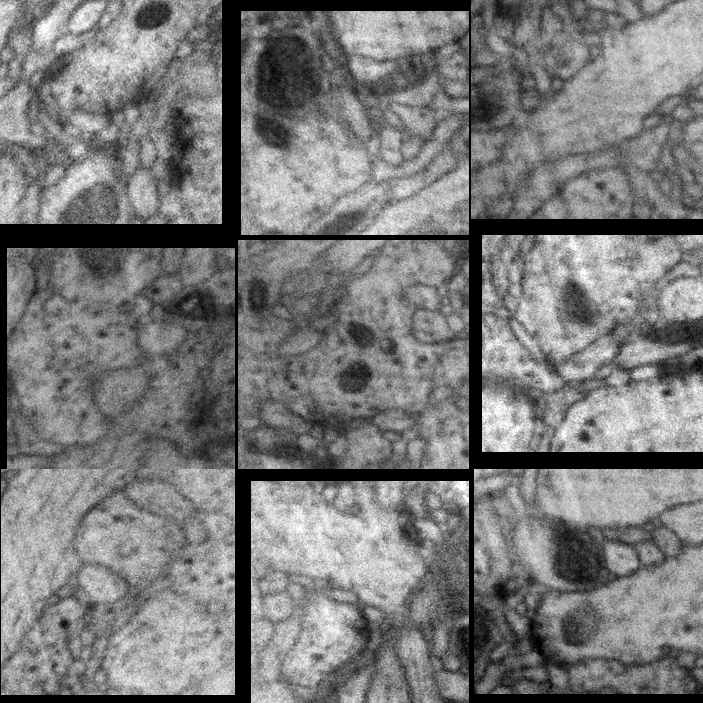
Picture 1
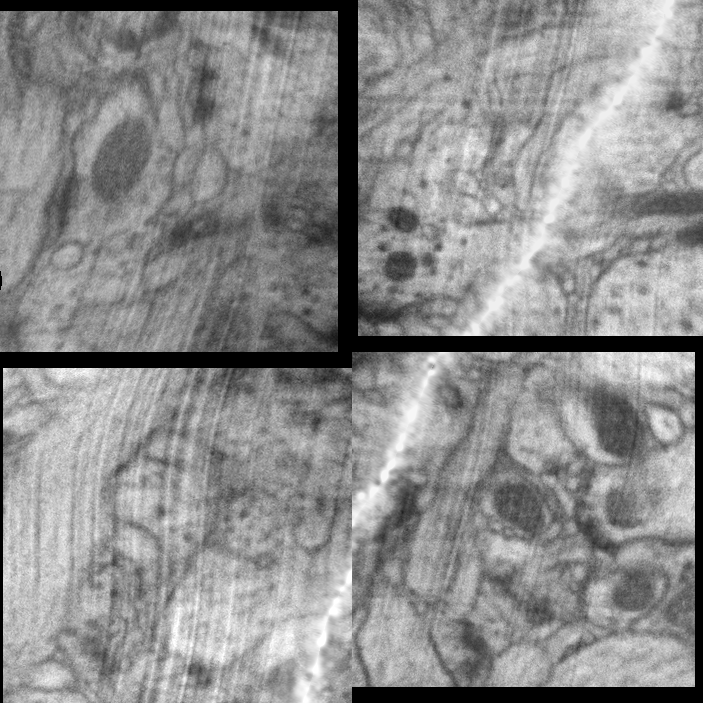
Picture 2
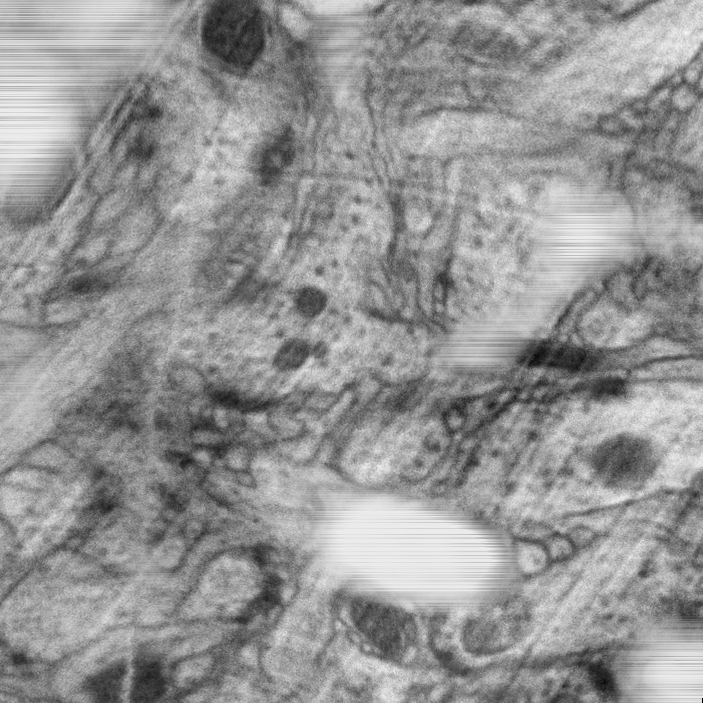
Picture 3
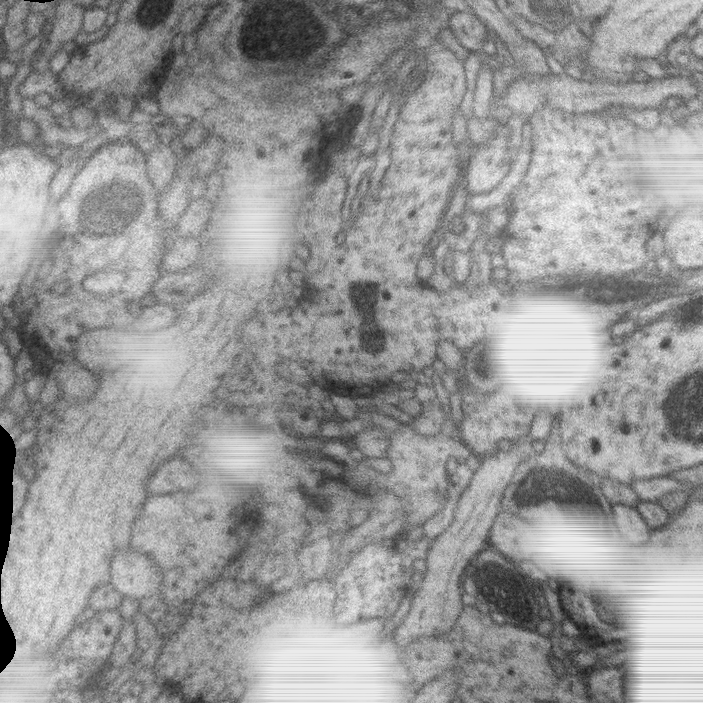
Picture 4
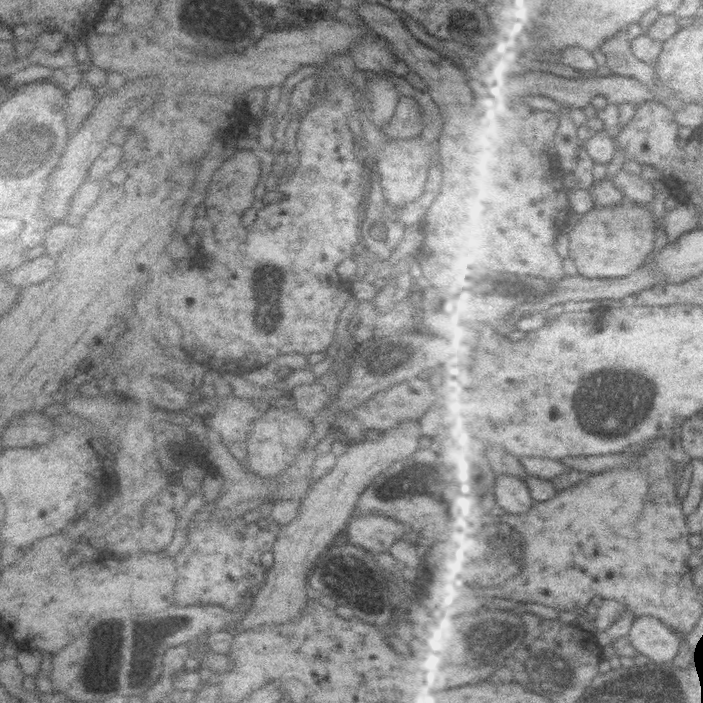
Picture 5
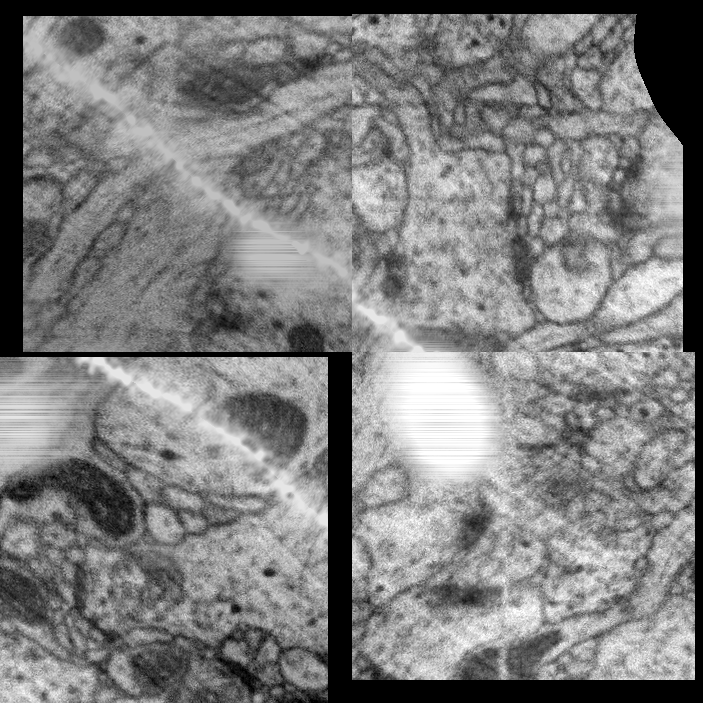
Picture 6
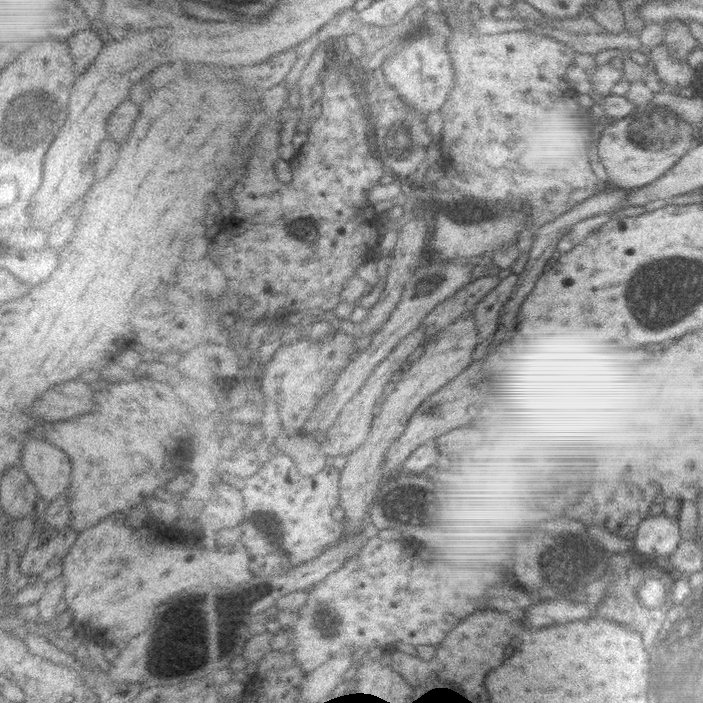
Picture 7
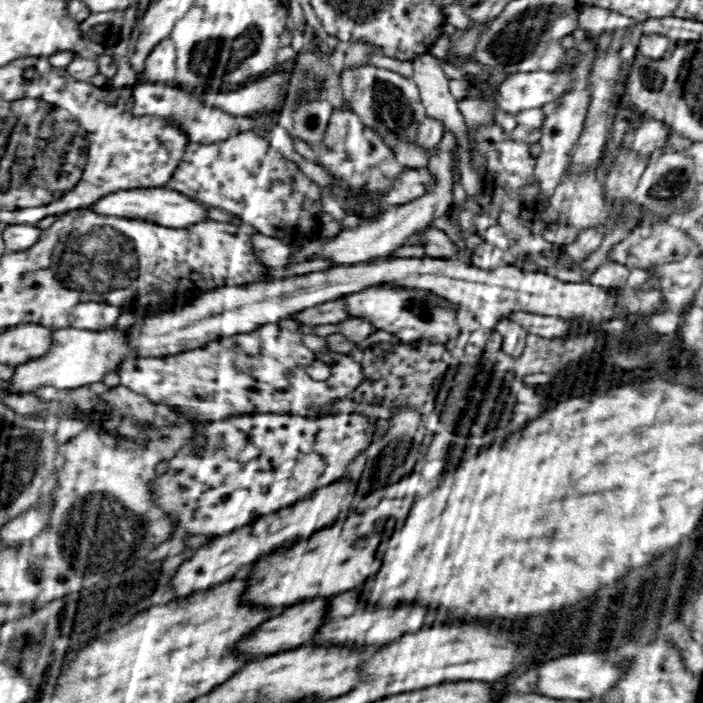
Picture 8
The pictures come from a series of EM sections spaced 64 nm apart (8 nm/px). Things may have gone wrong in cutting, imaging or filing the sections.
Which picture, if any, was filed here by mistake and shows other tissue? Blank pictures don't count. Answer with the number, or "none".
8

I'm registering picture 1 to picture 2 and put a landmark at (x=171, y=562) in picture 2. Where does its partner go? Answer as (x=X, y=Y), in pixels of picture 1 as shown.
(x=125, y=599)

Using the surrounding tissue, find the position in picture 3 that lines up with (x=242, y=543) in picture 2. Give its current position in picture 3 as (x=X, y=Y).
(x=98, y=552)

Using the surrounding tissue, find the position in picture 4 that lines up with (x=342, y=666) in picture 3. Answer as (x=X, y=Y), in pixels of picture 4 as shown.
(x=475, y=640)

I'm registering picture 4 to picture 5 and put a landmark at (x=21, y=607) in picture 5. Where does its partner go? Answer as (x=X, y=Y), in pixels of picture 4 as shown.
(x=190, y=666)

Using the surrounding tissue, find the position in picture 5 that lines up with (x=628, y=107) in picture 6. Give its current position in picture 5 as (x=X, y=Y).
(x=696, y=77)

